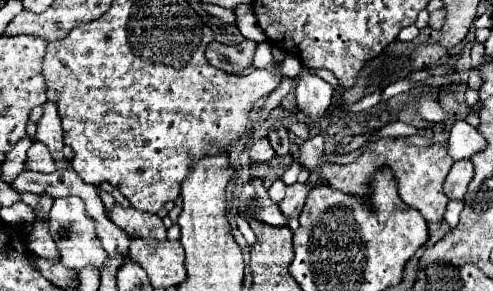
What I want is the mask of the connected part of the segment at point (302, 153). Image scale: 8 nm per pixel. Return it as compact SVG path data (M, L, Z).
M313 135L309 137L303 145L299 145L299 157L297 161L301 165L305 165L307 169L315 169L321 167L321 177L327 179L327 185L333 189L339 189L343 193L351 193L351 195L367 195L367 183L371 179L371 175L383 167L389 165L399 181L399 195L401 199L411 205L413 209L417 209L427 221L439 221L443 219L445 213L445 205L447 205L447 197L443 193L443 181L453 165L453 159L447 155L447 145L427 145L427 147L415 147L415 145L407 145L399 139L379 139L373 141L365 147L365 151L349 165L337 165L337 163L325 163L323 161L325 153L323 153L323 135Z

